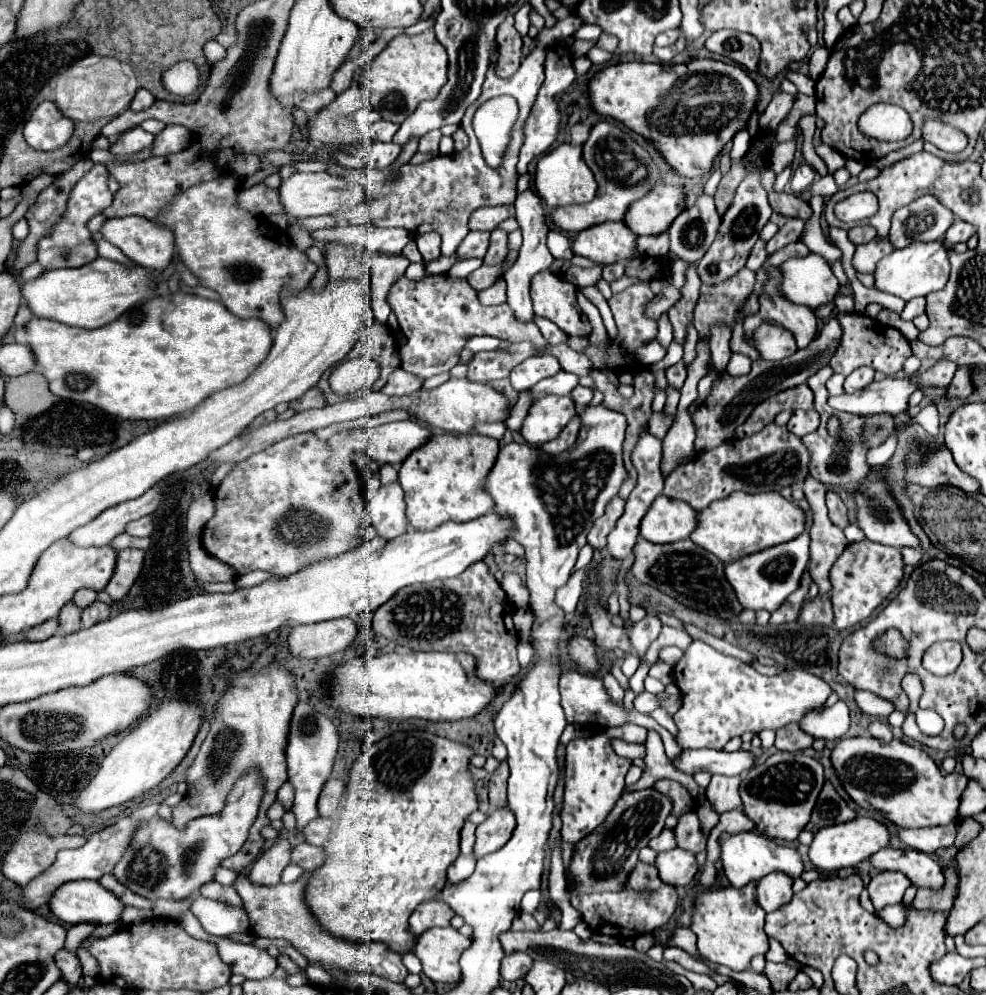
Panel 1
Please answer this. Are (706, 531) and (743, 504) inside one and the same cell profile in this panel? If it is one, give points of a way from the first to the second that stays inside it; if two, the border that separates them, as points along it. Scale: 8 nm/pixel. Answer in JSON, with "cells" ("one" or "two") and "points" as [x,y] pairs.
{"cells":"one","points":[[723,531],[728,524]]}

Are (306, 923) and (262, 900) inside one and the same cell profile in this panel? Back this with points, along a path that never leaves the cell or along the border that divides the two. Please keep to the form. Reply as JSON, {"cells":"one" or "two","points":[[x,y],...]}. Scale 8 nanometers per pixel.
{"cells":"one","points":[[281,914]]}

